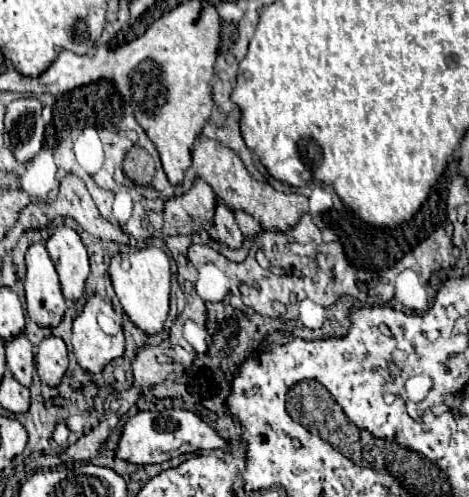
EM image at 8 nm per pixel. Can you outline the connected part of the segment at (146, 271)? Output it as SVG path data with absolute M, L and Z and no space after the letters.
M149 246L127 254L115 254L109 264L109 276L113 282L113 290L131 322L147 334L161 332L169 312L171 292L171 272L167 254L159 246Z

